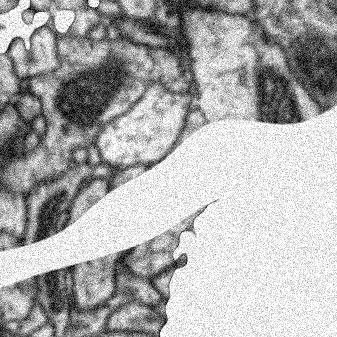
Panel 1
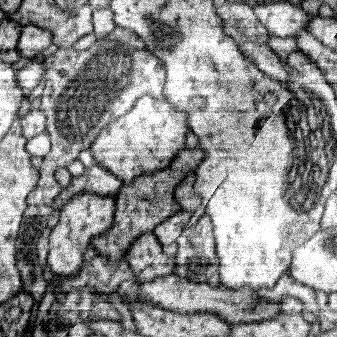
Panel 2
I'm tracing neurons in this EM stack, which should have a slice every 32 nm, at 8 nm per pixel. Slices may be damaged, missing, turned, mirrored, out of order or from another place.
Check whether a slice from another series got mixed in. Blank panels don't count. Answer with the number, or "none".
none

